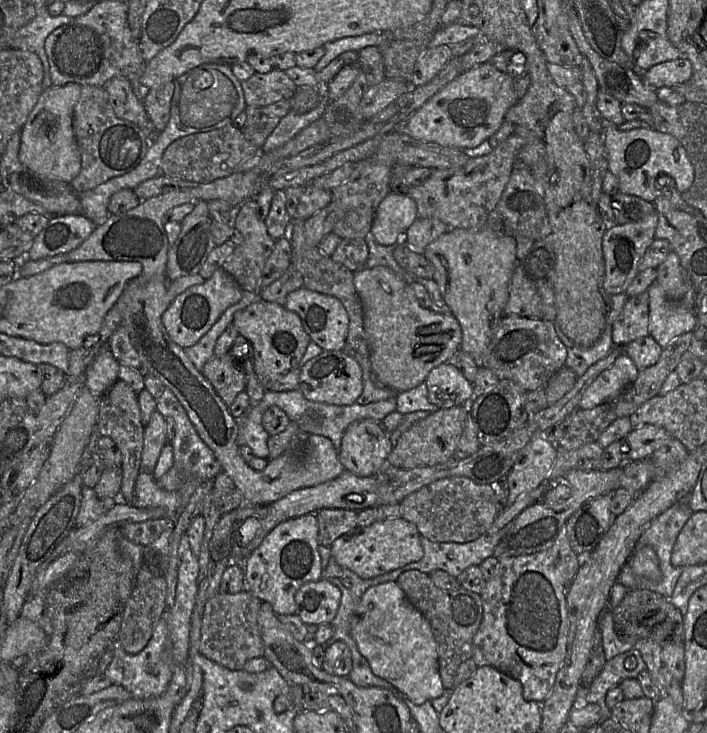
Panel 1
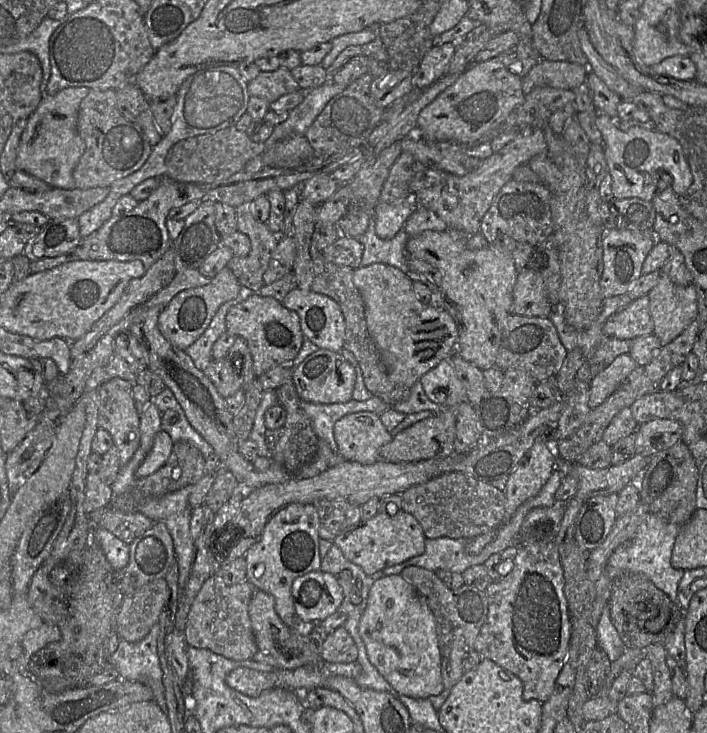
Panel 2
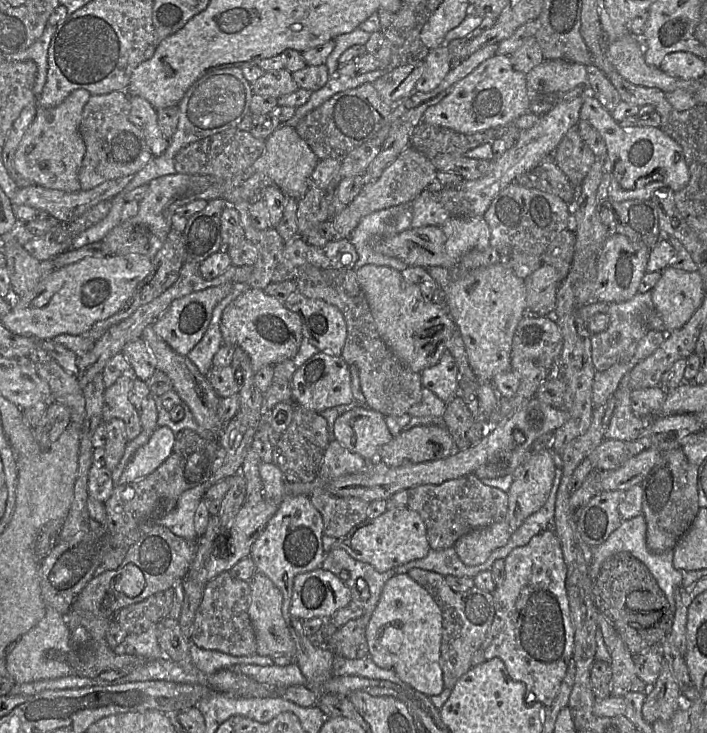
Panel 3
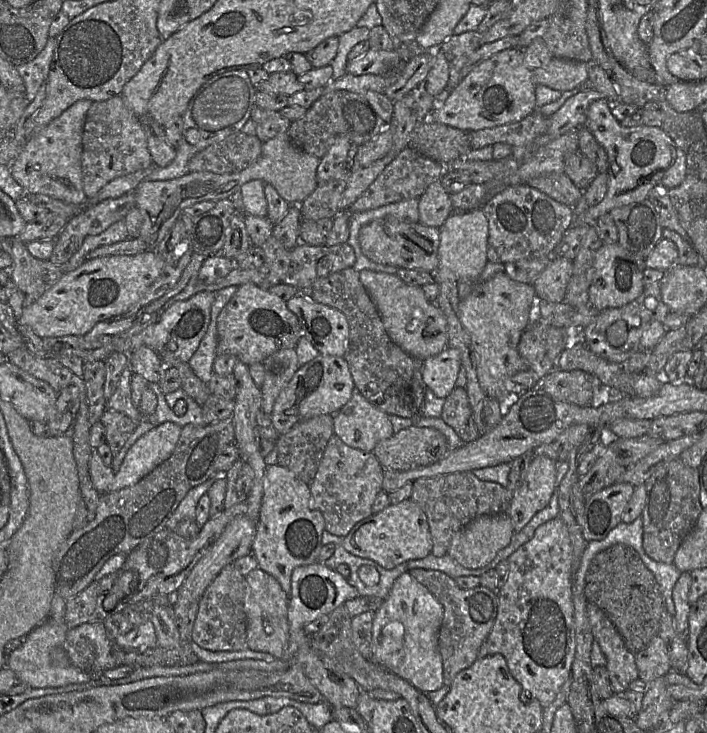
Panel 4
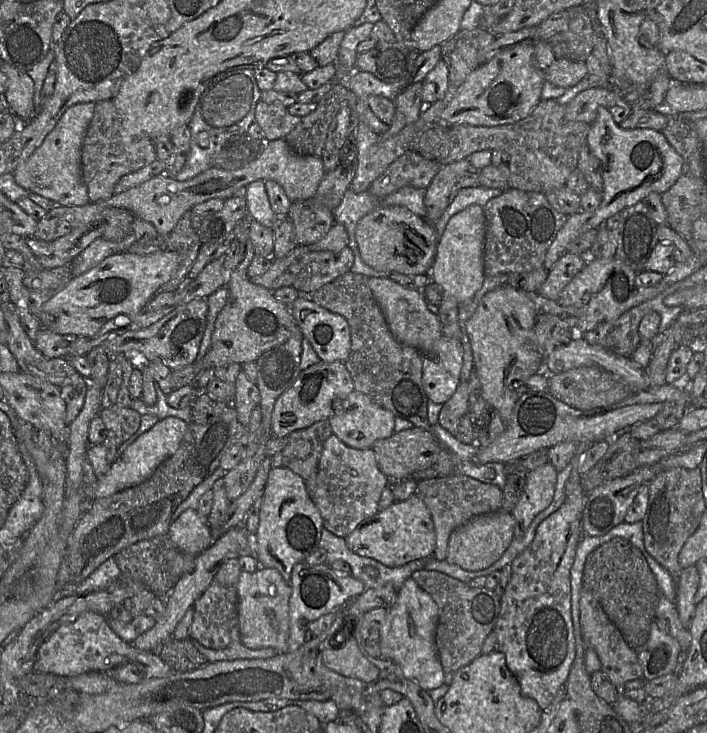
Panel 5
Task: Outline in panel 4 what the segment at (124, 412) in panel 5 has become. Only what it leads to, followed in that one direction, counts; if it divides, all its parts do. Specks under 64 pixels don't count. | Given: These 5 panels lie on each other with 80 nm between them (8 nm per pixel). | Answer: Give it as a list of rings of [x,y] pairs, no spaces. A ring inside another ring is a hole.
[[[108,408],[102,414],[100,421],[106,428],[106,442],[114,458],[135,431],[138,424],[124,413]]]

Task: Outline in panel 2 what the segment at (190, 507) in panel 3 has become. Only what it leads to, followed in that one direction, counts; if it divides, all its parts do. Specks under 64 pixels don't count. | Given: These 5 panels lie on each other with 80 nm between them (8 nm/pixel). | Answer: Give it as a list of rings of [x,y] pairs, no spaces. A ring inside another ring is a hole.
[[[194,485],[185,487],[150,499],[137,509],[154,522],[163,523],[171,534],[179,569],[178,584],[181,594],[184,593],[195,556],[195,542],[190,534],[192,509],[188,503],[193,490]]]

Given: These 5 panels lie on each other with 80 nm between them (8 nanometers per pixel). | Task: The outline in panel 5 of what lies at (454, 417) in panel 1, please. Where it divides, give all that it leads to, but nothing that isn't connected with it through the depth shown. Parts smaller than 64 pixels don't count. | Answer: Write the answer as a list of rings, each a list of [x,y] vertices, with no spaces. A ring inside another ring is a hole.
[[[417,427],[379,439],[371,447],[379,469],[393,482],[431,467],[441,448],[430,431]]]

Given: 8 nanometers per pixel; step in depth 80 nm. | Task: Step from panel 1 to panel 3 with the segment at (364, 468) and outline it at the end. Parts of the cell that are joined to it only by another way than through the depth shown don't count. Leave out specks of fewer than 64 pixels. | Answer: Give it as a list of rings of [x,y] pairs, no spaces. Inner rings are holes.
[[[357,406],[334,422],[333,438],[367,460],[376,460],[379,449],[393,438],[385,416],[368,406]]]

